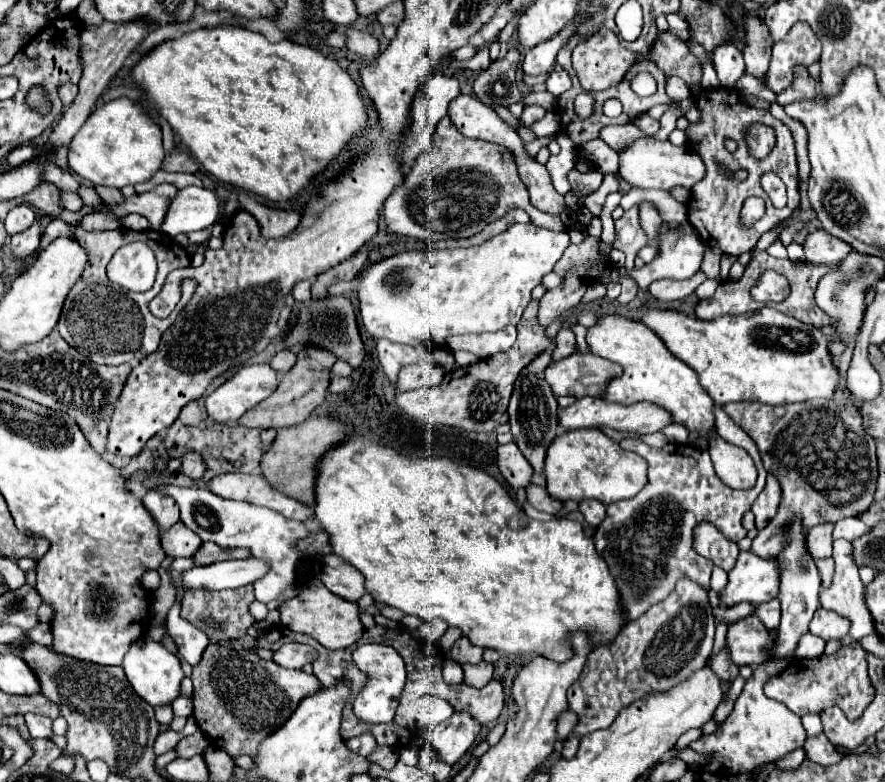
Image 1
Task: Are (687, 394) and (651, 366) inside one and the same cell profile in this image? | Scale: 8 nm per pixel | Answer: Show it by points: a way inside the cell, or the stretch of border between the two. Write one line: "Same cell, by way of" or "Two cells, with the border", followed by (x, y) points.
Same cell, by way of (671, 382)

